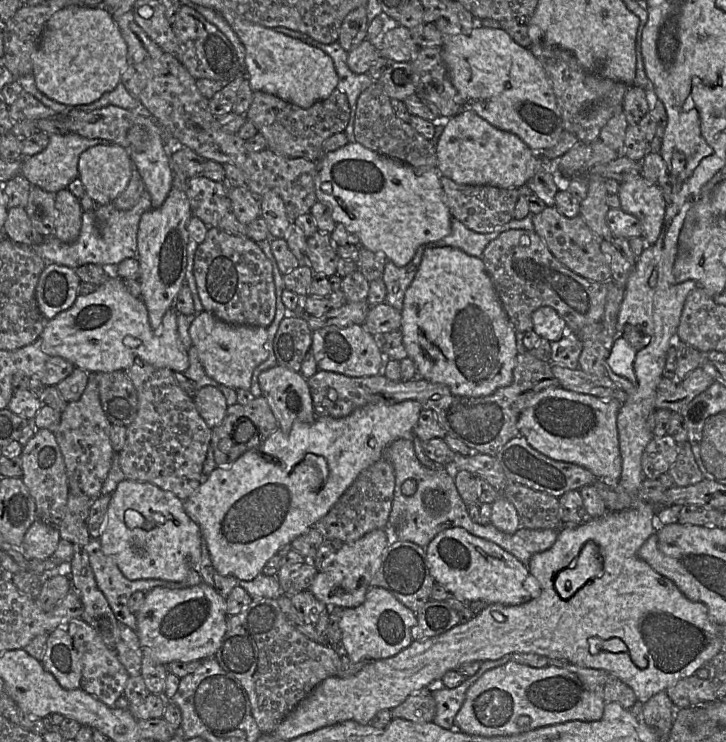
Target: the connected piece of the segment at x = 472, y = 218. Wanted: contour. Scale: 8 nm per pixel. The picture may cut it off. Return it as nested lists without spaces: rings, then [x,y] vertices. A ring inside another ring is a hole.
[[[444,176],[440,177],[440,182],[452,217],[458,219],[468,229],[477,233],[490,233],[513,219],[519,198],[518,189],[462,185]]]

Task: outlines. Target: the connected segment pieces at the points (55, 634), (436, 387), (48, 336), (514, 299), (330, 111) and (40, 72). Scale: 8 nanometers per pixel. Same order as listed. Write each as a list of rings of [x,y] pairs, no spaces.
[[[82,619],[59,625],[49,635],[42,666],[65,690],[82,690],[109,707],[123,695],[129,674],[120,663],[115,650],[110,650]]]
[[[533,352],[519,353],[510,385],[498,388],[490,395],[470,397],[454,395],[448,386],[420,377],[410,381],[391,381],[382,374],[348,377],[331,371],[318,370],[307,379],[316,417],[344,418],[370,404],[395,404],[418,401],[424,410],[432,410],[446,435],[468,446],[473,453],[495,456],[512,438],[519,436],[517,426],[521,412],[541,390],[559,387],[551,363],[538,359]]]
[[[110,276],[94,292],[88,295],[79,294],[69,309],[47,321],[40,335],[41,347],[45,353],[62,357],[88,373],[126,371],[134,364],[150,364],[183,373],[189,367],[189,356],[179,337],[178,314],[174,307],[170,308],[164,314],[160,328],[154,331],[150,326],[148,310],[144,301],[130,294],[122,278]]]
[[[512,229],[501,233],[485,247],[481,259],[516,331],[532,330],[532,314],[541,306],[554,308],[573,331],[603,318],[611,281],[591,281],[574,273],[555,258],[534,231]]]
[[[335,89],[331,95],[313,104],[309,108],[301,108],[274,95],[254,91],[251,105],[246,113],[247,121],[253,123],[261,133],[267,148],[275,154],[304,158],[318,163],[323,155],[323,144],[330,136],[344,132],[350,118],[350,105],[346,94]]]
[[[73,4],[60,9],[46,22],[32,55],[32,63],[32,75],[41,93],[68,106],[85,105],[114,90],[121,82],[121,76],[127,66],[127,44],[106,8]]]

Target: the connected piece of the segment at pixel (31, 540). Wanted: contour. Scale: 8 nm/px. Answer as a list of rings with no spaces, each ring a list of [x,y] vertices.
[[[36,519],[24,536],[21,551],[27,560],[46,560],[53,556],[60,540],[58,527]]]

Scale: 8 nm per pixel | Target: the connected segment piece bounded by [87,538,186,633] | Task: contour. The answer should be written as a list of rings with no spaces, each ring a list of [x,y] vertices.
[[[90,539],[87,545],[87,552],[96,583],[107,599],[117,621],[125,624],[136,633],[137,618],[134,613],[130,612],[128,607],[129,598],[134,592],[148,592],[155,587],[186,588],[186,585],[181,582],[167,582],[160,579],[127,579],[114,560],[102,552],[99,539]]]

